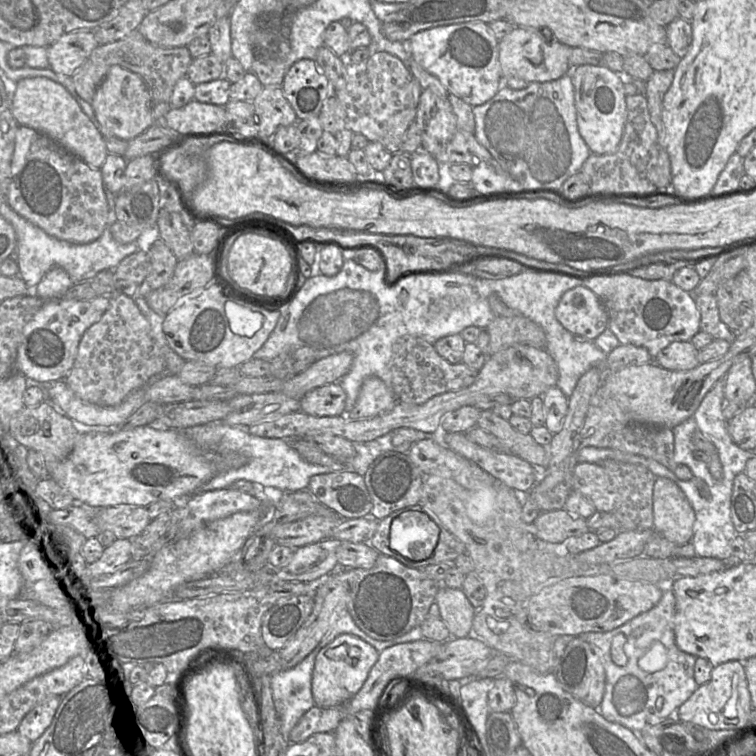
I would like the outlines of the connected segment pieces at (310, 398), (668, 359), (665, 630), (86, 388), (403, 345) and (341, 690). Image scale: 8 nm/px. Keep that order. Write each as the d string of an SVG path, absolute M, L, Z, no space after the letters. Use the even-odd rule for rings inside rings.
M330 383L307 392L300 399L300 410L312 416L345 415L346 392L339 383Z
M674 341L662 349L652 361L674 371L691 370L697 367L699 350L691 341Z
M663 587L663 594L658 604L627 623L608 632L588 632L580 637L591 645L605 669L605 690L598 708L601 715L610 722L620 724L635 733L640 733L646 726L657 725L674 716L677 709L694 693L698 685L694 679L696 657L681 651L675 643L674 617L676 599L670 587ZM617 634L626 636L624 652L628 658L625 666L617 666L611 658L611 644Z
M118 294L110 297L109 307L102 318L84 333L74 365L65 381L83 401L100 406L114 406L164 369L165 359L135 297Z
M404 336L392 347L391 358L392 390L398 400L406 404L423 404L445 392L459 390L472 385L478 371L468 368L462 362L451 364L442 358L434 345L420 337Z
M341 634L325 646L315 658L311 691L315 706L341 707L354 697L377 662L379 652L370 644L352 634Z

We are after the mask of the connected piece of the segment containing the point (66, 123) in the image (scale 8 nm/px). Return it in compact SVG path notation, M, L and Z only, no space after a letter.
M46 77L22 79L16 83L12 107L20 126L24 125L46 134L95 169L103 166L109 154L105 138L76 99L60 83Z

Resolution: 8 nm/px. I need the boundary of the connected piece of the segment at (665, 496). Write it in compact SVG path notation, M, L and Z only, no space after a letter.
M656 477L653 488L653 529L676 545L691 541L695 512L681 488L666 477Z

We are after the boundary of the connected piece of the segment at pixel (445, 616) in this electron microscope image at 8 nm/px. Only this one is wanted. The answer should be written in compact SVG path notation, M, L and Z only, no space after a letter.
M440 586L434 601L440 610L440 619L446 624L451 638L465 638L472 633L476 609L461 589Z

